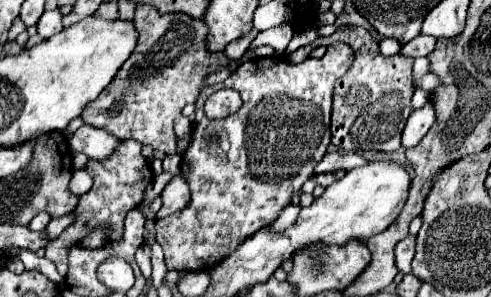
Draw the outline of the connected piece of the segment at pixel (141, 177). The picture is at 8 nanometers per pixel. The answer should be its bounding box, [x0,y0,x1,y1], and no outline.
[46,139,152,277]

